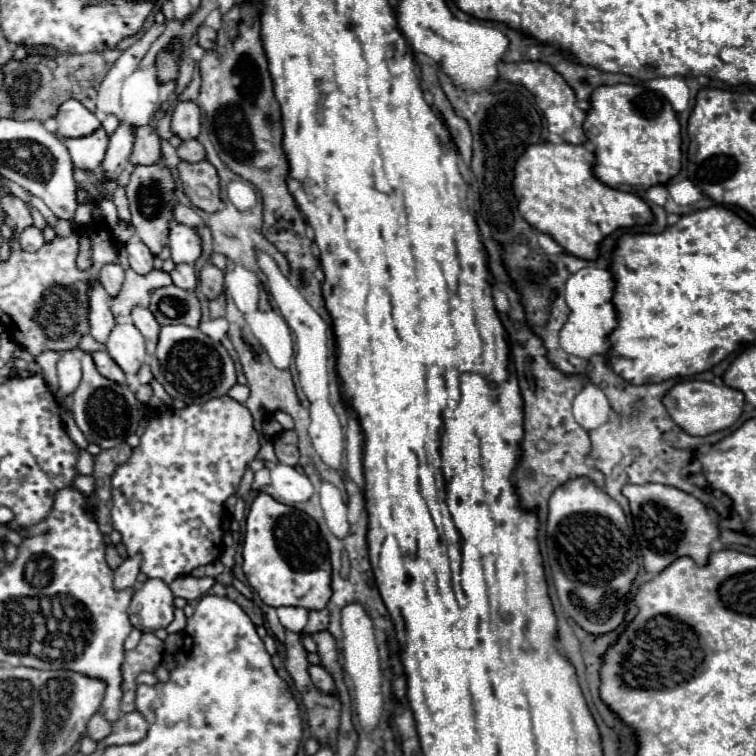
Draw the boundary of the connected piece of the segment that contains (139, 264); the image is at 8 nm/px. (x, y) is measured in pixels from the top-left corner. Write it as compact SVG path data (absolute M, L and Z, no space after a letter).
M133 237L125 245L125 249L129 253L129 265L131 265L131 269L135 269L137 273L149 273L153 269L153 253L137 237Z

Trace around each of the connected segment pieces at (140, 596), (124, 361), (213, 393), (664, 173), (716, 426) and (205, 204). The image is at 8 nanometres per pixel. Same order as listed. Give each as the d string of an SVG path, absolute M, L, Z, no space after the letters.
M147 579L133 595L129 619L141 633L155 633L157 629L167 629L173 621L173 593L161 579Z
M117 325L107 339L107 353L127 373L137 375L145 363L145 341L133 325Z
M165 325L159 333L159 343L153 355L147 357L153 377L165 387L165 391L187 405L207 403L211 399L227 395L237 383L235 365L227 349L221 343L213 343L199 329L185 325Z
M643 85L597 87L583 123L587 139L597 147L595 175L609 187L643 193L653 185L667 185L681 171L681 125L671 103Z
M683 381L683 383L677 383L663 399L671 419L681 427L685 429L689 435L709 435L709 433L715 433L715 431L723 431L727 427L731 427L739 415L743 413L743 407L745 407L745 395L737 389L731 389L731 387L717 387L713 383L707 383L707 381Z
M209 161L179 165L179 175L191 203L207 213L215 213L223 207L217 169Z

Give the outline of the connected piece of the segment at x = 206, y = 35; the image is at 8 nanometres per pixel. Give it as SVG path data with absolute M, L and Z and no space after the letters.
M201 25L199 31L197 31L197 41L203 49L213 49L215 47L215 41L217 41L217 31L213 27L207 27L207 25Z

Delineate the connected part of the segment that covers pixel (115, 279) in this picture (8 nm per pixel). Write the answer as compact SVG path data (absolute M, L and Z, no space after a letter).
M105 265L99 271L99 283L105 287L105 291L111 297L119 295L119 291L123 287L123 277L125 277L125 271L121 269L121 265Z

